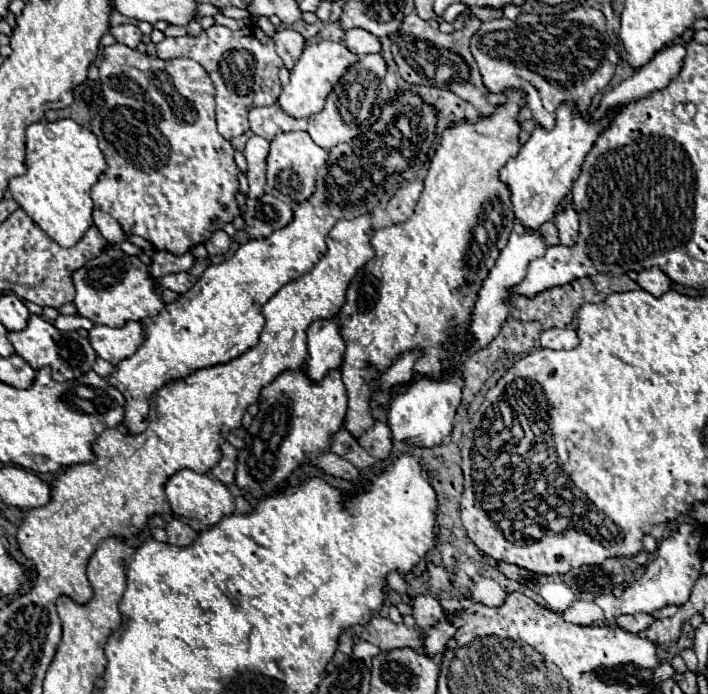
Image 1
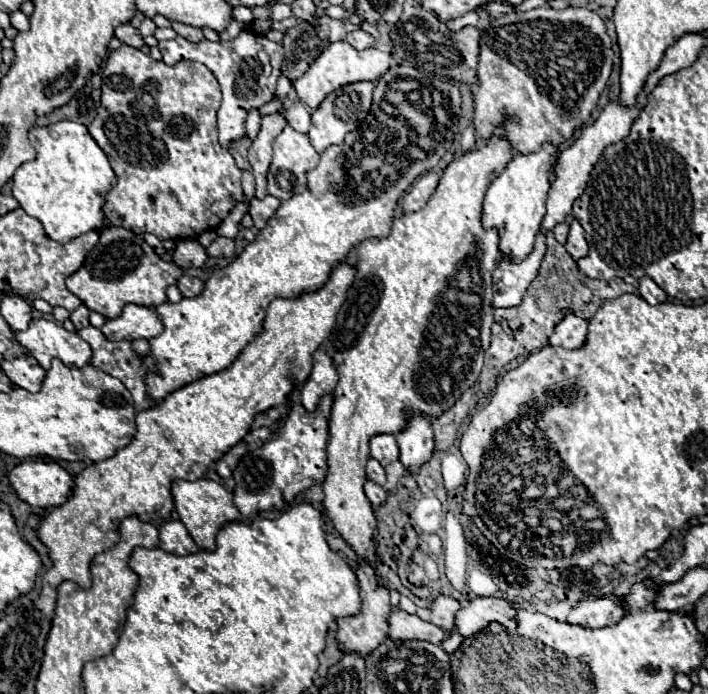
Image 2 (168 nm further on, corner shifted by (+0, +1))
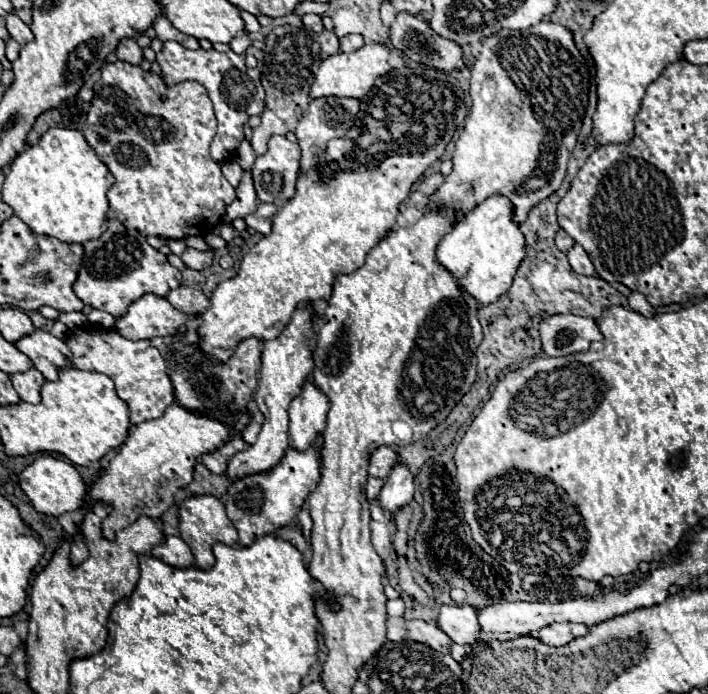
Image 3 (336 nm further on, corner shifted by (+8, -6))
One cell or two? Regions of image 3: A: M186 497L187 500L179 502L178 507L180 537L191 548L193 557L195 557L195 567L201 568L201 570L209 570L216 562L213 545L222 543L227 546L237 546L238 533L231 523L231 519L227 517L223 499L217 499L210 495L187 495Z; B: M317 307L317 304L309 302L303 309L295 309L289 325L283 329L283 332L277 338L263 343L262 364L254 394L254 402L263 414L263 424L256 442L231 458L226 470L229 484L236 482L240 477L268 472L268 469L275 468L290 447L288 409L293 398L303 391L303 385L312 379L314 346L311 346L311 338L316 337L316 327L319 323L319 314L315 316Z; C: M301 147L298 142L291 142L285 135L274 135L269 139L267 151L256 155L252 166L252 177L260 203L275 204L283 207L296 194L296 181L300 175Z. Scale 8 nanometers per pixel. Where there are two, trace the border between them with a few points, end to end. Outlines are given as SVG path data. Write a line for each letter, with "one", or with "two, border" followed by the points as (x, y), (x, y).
A: one
B: one
C: one

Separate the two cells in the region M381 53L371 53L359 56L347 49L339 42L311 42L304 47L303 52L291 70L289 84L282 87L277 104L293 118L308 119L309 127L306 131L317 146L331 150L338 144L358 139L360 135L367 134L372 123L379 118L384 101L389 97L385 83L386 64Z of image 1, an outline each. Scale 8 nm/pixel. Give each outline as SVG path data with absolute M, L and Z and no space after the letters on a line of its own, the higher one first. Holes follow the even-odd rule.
M323 40L323 42L307 44L307 48L304 47L299 61L291 70L289 84L282 87L276 103L293 118L308 119L312 114L318 114L323 110L328 94L343 79L347 69L359 60L360 56L358 54L351 52L347 49L347 46L339 44L339 42Z
M381 53L360 56L359 62L353 64L343 75L330 94L328 94L323 110L308 118L309 127L306 131L317 146L331 150L338 144L358 139L367 134L372 123L379 118L384 101L389 97L385 83L386 64Z

